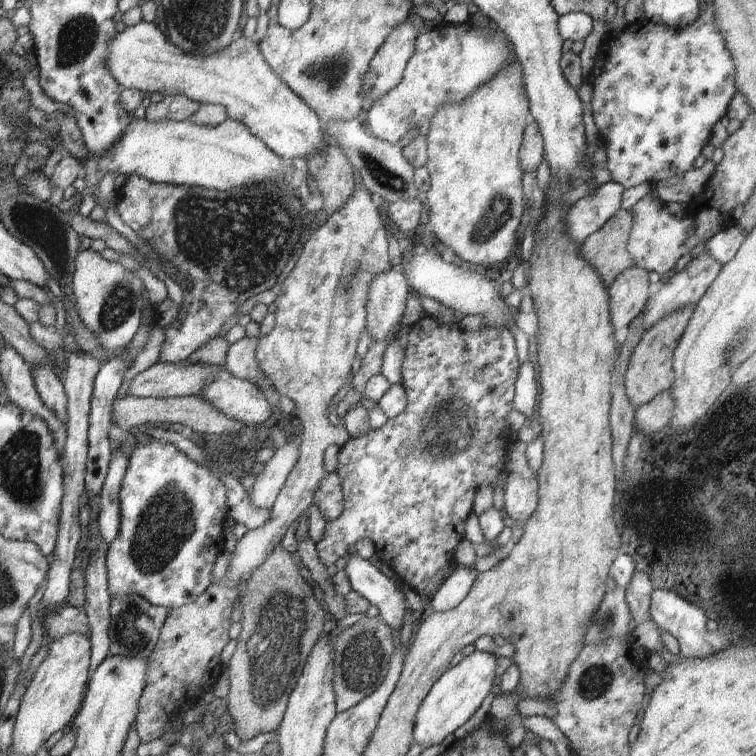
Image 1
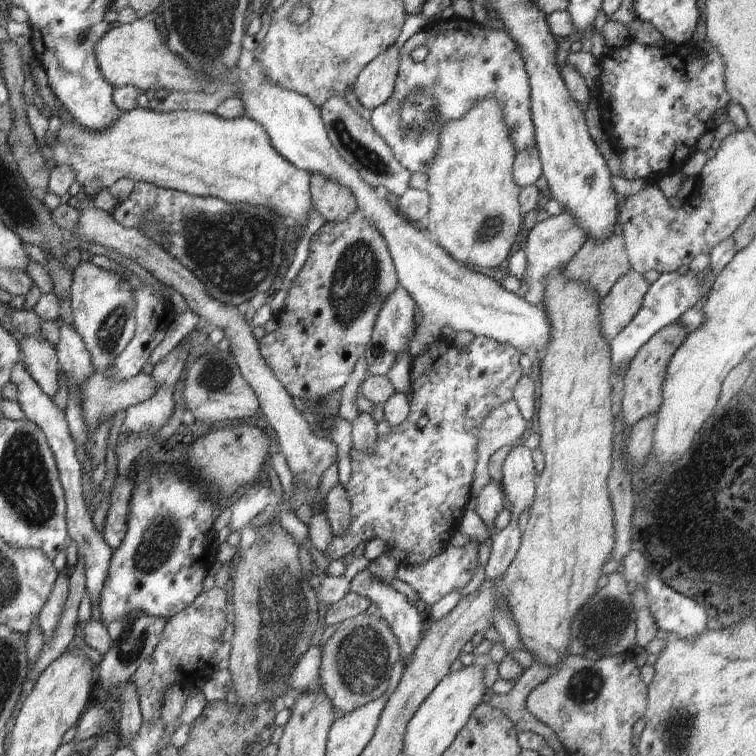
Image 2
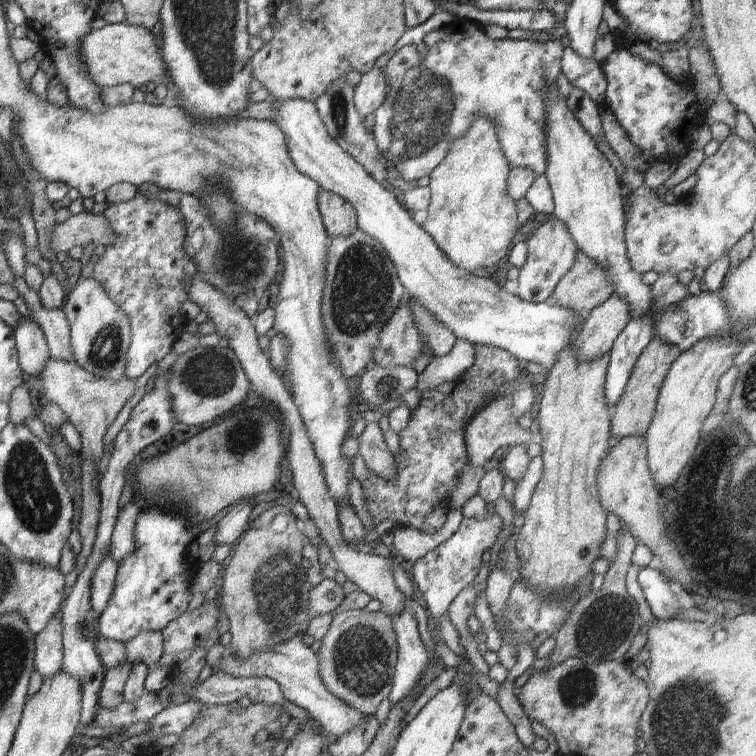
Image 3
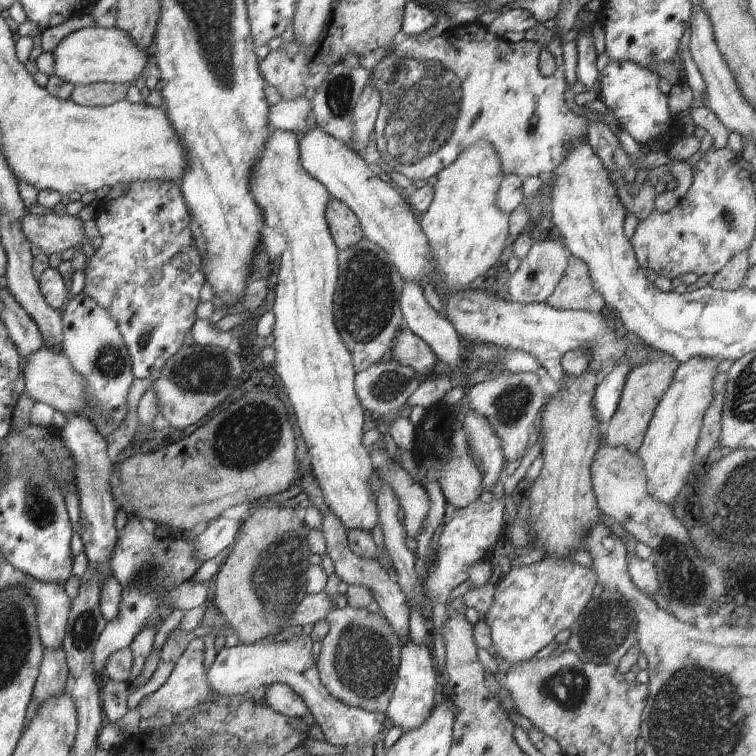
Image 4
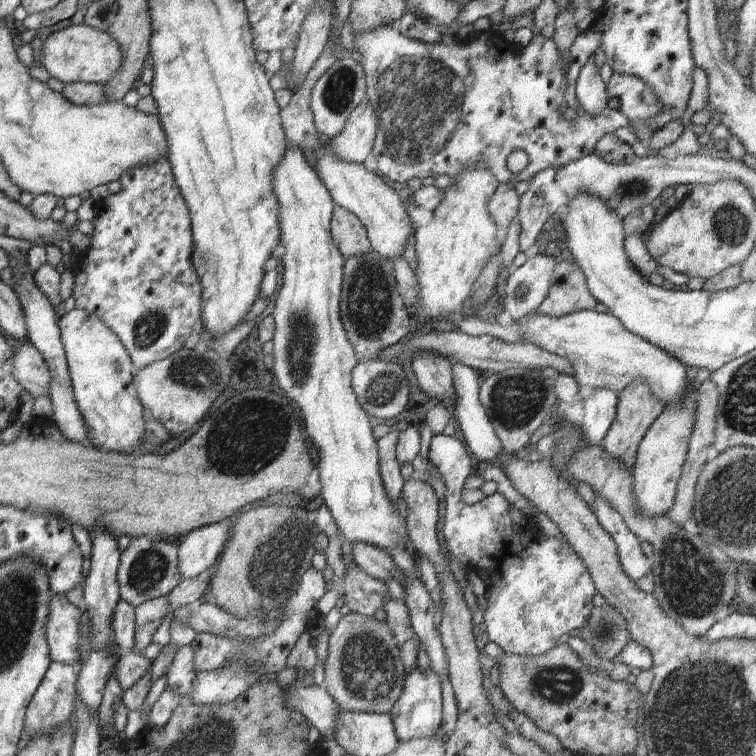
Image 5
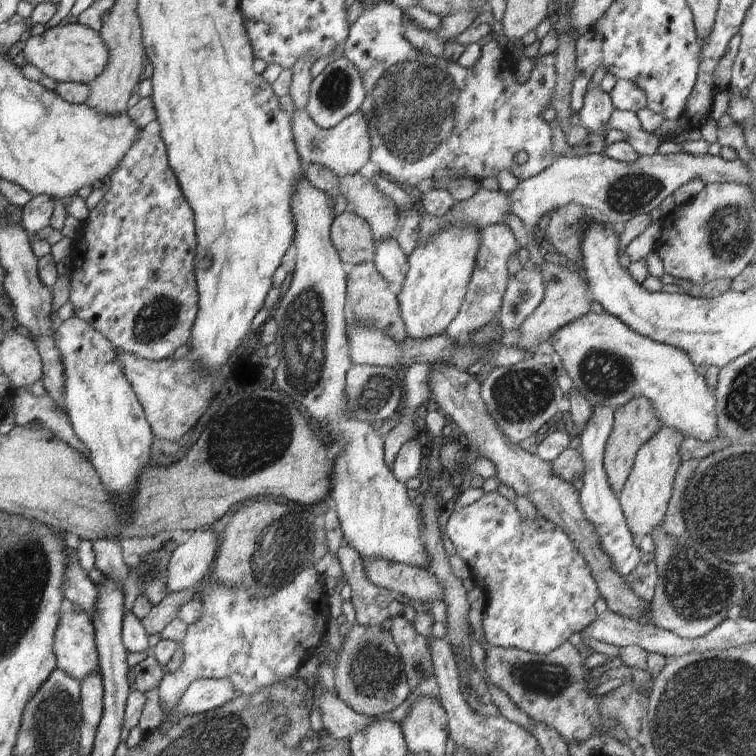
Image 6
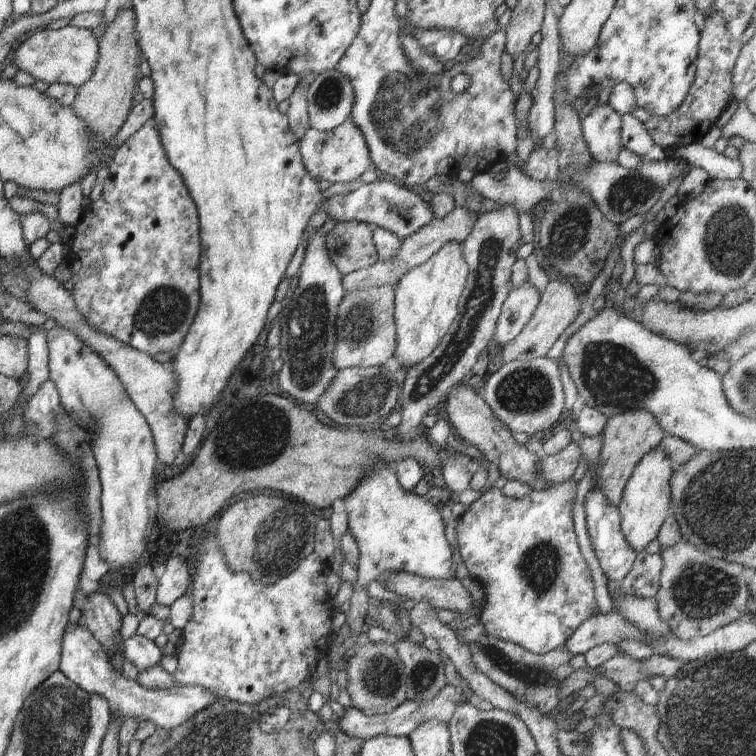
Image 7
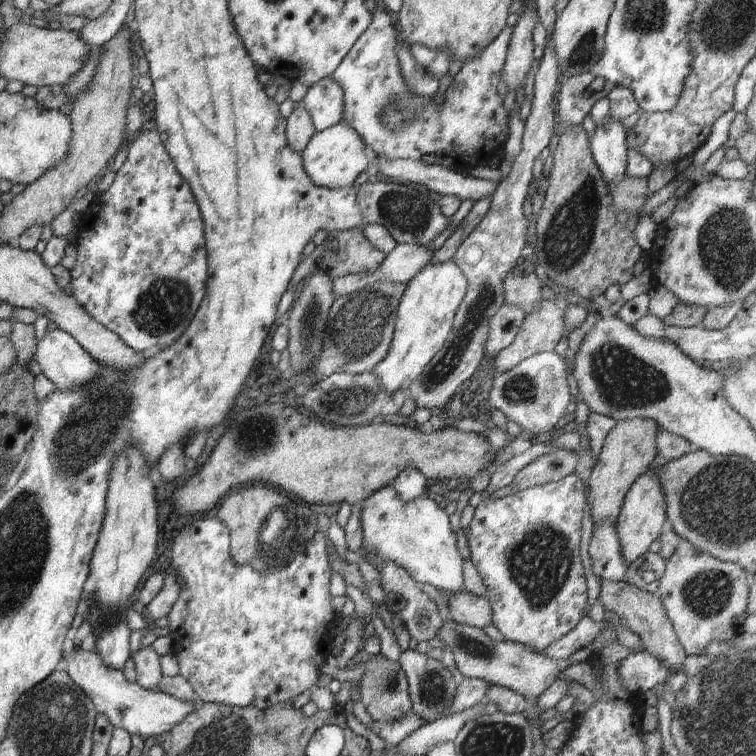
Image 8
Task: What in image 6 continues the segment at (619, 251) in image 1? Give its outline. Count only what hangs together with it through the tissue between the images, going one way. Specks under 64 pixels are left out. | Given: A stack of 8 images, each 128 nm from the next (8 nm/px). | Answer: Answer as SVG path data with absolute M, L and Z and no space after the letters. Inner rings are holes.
M547 262L540 266L540 270L545 284L544 298L536 310L519 326L521 339L516 345L516 347L531 352L533 358L538 357L536 352L540 342L548 340L560 327L591 311L591 302L586 297L587 282L577 272L571 272L567 267Z

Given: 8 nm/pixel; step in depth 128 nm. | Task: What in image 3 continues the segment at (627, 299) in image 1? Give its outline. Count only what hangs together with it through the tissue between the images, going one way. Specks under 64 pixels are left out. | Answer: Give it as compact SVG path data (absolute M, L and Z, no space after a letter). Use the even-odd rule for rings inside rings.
M612 293L608 300L585 315L581 324L582 333L572 344L577 357L581 361L587 361L608 354L631 318L629 304Z

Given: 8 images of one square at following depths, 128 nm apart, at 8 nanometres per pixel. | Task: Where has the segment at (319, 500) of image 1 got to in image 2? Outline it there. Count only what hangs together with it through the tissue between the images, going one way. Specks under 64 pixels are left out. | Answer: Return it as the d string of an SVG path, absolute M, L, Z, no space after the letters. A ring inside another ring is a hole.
M339 482L325 496L324 508L333 534L344 534L351 521L351 502L346 489Z

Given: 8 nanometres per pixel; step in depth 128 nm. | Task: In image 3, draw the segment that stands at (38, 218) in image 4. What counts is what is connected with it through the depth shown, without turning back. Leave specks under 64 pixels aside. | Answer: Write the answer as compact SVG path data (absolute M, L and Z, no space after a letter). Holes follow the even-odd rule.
M88 211L70 215L63 223L52 227L50 246L54 252L68 252L74 246L103 244L108 247L117 236L103 214Z

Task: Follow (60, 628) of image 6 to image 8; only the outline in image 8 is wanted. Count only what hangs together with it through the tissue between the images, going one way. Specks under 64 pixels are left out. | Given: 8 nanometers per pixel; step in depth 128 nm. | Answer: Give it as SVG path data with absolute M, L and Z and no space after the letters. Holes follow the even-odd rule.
M74 647L66 654L68 676L88 695L94 708L118 727L127 730L131 736L152 738L170 732L197 708L199 702L178 700L164 691L143 689L136 682L129 682L121 670L107 665L96 650Z

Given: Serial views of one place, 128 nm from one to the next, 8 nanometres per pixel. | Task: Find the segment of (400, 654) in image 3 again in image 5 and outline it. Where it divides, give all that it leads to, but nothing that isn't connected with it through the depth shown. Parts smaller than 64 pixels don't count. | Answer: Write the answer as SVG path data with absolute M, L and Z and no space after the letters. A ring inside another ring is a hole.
M419 664L418 667L410 669L405 675L403 693L392 706L389 715L394 725L395 735L400 741L438 733L443 721L443 698L439 676L432 669L423 671Z

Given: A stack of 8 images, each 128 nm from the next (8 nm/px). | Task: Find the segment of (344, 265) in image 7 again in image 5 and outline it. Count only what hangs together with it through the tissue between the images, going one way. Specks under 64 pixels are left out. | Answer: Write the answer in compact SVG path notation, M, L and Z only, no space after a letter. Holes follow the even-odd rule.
M342 206L334 207L330 226L332 240L345 259L372 250L367 230L360 219Z

